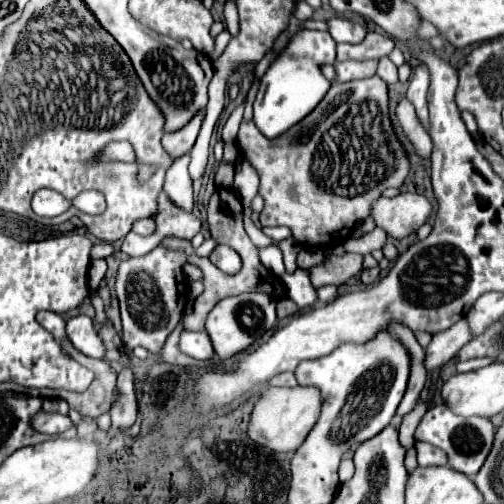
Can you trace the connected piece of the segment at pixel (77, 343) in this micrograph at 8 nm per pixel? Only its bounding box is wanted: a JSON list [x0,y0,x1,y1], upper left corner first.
[67,314,91,356]

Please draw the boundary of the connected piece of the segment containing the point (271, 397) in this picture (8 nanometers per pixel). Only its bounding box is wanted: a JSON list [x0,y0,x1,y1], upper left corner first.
[247,386,321,452]

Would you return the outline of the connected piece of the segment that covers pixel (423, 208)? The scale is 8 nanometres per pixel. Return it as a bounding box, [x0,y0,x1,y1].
[371,194,433,238]

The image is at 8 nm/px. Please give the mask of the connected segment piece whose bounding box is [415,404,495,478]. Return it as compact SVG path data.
M445 404L439 406L431 406L425 416L421 418L415 438L425 440L441 450L447 452L449 456L449 466L455 468L457 472L463 472L465 476L473 478L479 468L483 466L491 444L493 444L493 434L495 434L495 426L489 422L489 418L479 418L479 416L471 416L471 418L463 418L453 414Z

